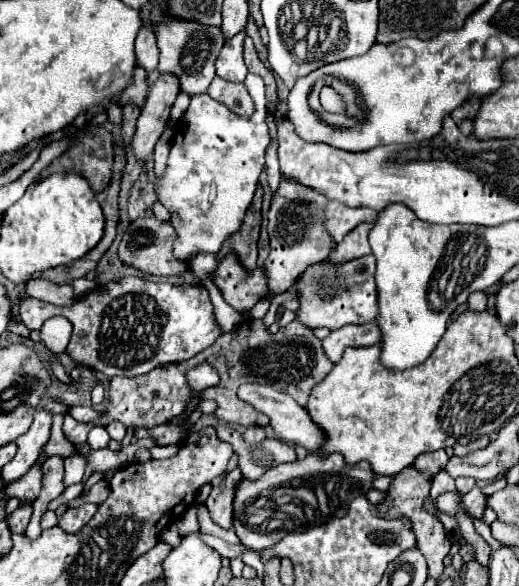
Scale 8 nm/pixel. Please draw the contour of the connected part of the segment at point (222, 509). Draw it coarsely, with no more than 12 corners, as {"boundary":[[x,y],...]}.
{"boundary":[[234,468],[212,488],[206,508],[222,528],[232,528],[232,498],[242,470]]}

